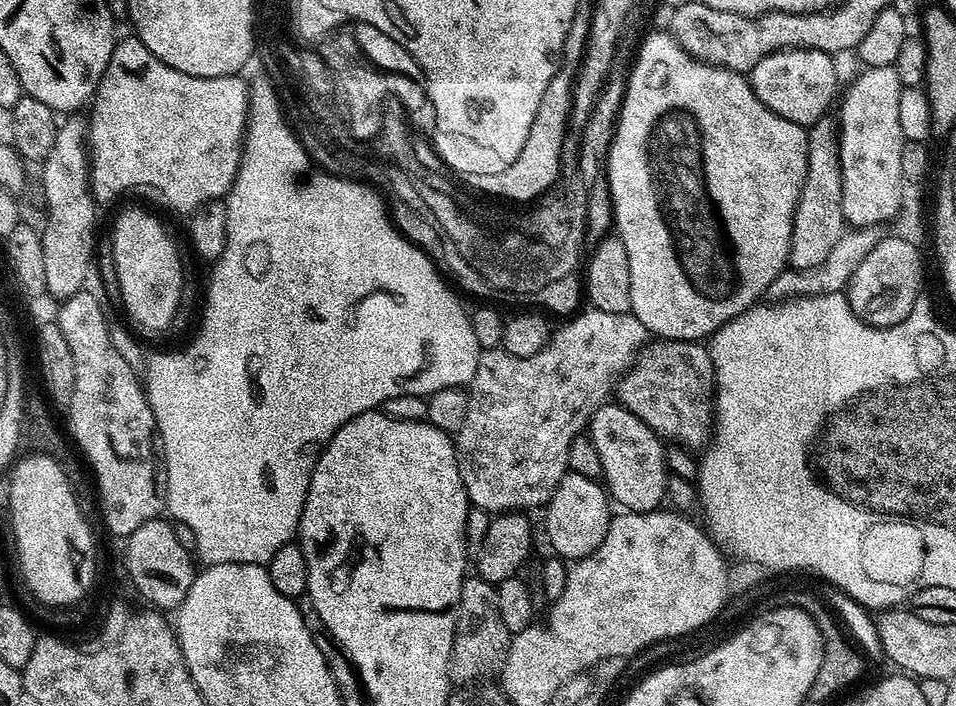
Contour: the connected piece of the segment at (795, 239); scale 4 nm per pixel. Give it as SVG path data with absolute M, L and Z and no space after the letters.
M825 118L807 129L806 178L794 210L790 230L788 264L794 268L816 267L824 262L846 229L842 214L840 137L835 119Z

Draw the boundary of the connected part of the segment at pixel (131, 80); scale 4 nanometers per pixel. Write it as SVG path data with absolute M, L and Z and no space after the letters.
M135 38L117 39L116 49L110 54L110 62L102 74L100 84L96 88L96 95L91 101L92 117L86 120L86 139L90 153L90 183L92 194L97 201L112 200L119 192L124 192L127 188L157 188L162 195L168 199L168 204L172 208L177 208L180 212L191 214L198 211L204 204L211 200L223 201L227 197L228 191L232 188L232 183L236 180L236 175L240 169L240 155L244 152L244 133L248 131L248 94L250 91L249 81L243 75L215 76L214 78L202 78L201 76L191 76L182 74L182 70L174 70L174 66L166 66L146 46L141 40Z

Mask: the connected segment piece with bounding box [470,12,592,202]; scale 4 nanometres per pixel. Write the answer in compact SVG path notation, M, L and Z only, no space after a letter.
M580 12L580 16L576 16L571 36L568 38L568 63L564 64L554 78L549 78L549 85L542 93L542 97L548 96L552 104L548 104L548 100L538 102L538 111L534 113L534 122L529 123L526 143L522 145L522 150L518 150L518 158L514 158L514 162L499 170L471 173L470 184L473 188L497 198L508 198L512 194L515 201L524 202L524 192L532 192L532 184L540 184L540 180L544 180L544 168L552 168L552 172L559 175L560 161L556 159L556 148L562 150L560 128L568 130L568 121L564 119L564 108L572 108L572 97L568 95L568 76L577 74L580 58L584 54L584 44L588 40L588 27L591 21L592 12Z

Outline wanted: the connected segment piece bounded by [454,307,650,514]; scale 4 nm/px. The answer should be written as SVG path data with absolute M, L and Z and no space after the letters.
M593 307L584 310L557 332L555 329L546 346L529 358L518 358L503 348L481 351L478 370L467 389L466 422L454 436L458 470L471 507L493 514L543 509L569 472L568 455L574 438L589 427L597 408L613 395L620 377L647 345L650 334L632 313L613 314Z

